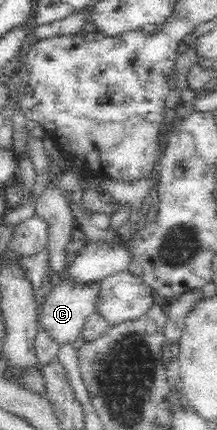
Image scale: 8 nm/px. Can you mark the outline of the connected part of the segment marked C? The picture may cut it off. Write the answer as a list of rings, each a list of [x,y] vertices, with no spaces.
[[[71,284],[49,287],[39,306],[38,323],[56,344],[73,344],[84,326],[84,320],[94,313],[98,286],[75,288]]]

